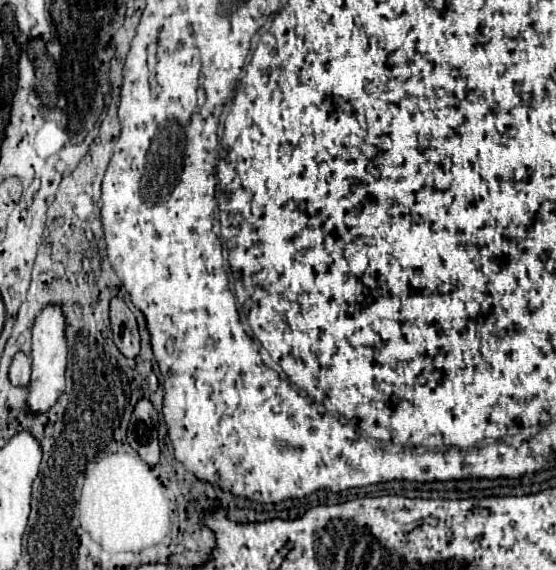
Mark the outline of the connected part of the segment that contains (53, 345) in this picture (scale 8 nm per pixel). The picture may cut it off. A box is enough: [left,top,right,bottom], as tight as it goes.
[29,302,67,412]

